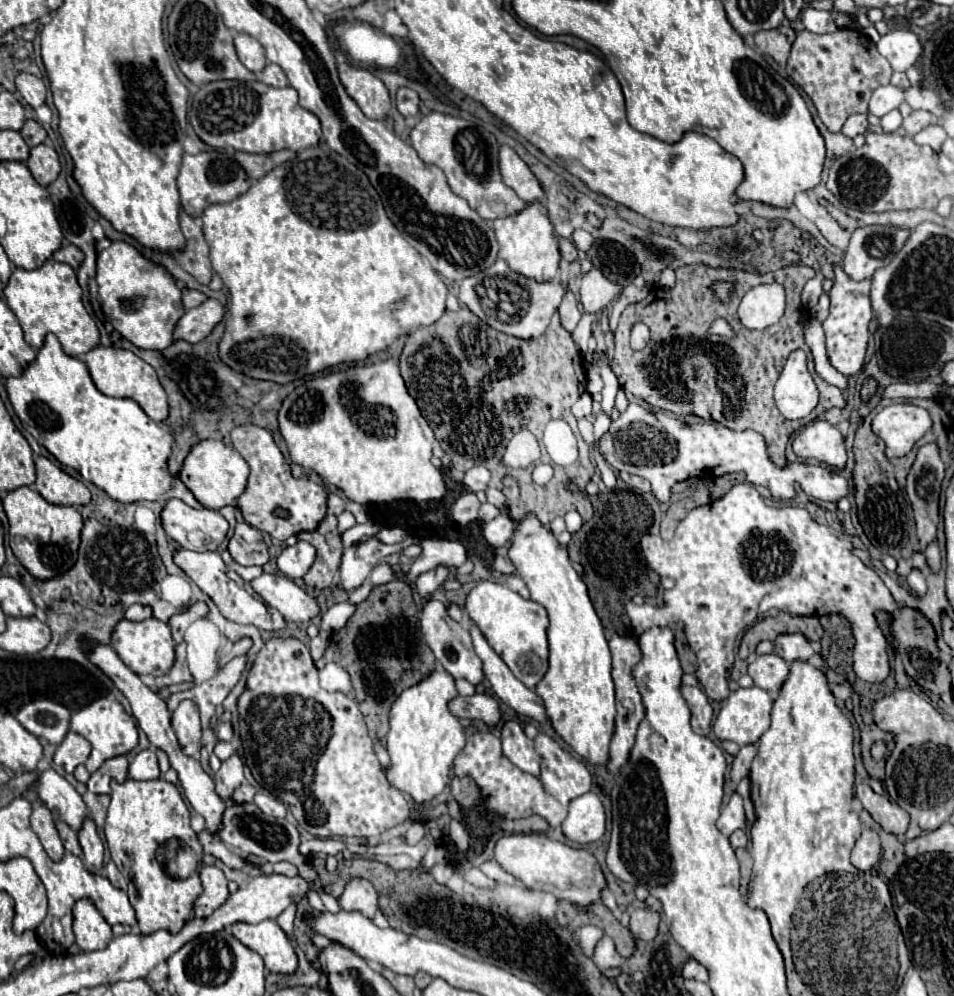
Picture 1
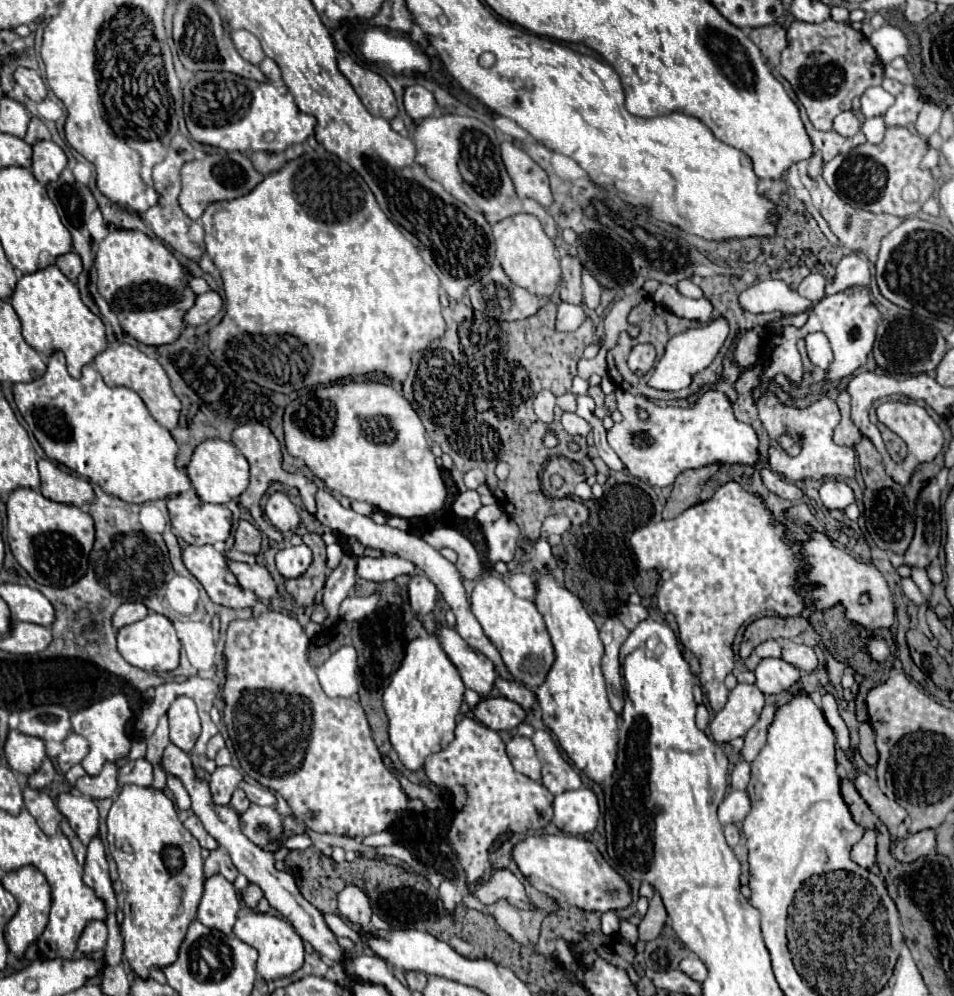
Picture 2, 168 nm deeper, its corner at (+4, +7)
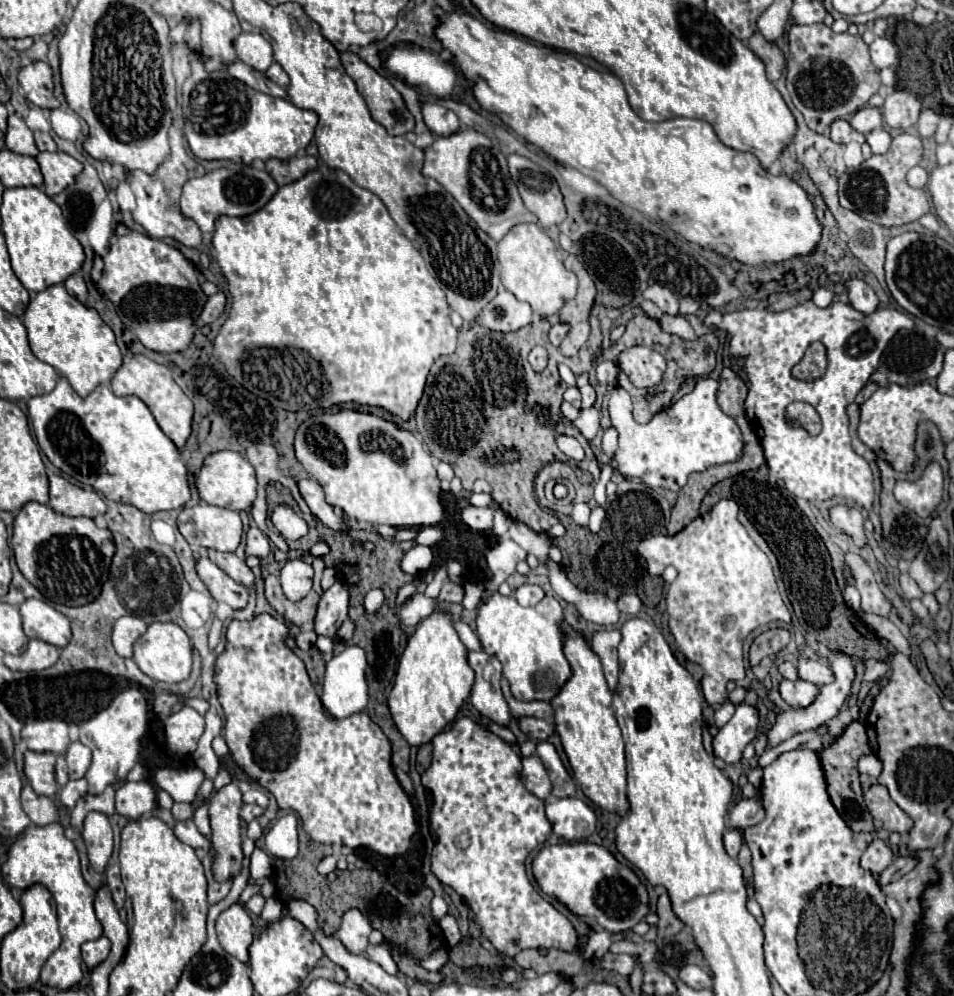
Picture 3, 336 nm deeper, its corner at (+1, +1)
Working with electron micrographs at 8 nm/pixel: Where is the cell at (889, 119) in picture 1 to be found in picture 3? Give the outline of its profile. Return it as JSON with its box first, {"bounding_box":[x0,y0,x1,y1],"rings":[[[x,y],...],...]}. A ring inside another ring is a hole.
{"bounding_box":[866,127,892,153],"rings":[[[878,127],[878,129],[874,129],[872,133],[866,135],[866,143],[870,145],[872,153],[886,153],[888,147],[890,147],[890,141],[892,141],[890,133],[882,127]]]}

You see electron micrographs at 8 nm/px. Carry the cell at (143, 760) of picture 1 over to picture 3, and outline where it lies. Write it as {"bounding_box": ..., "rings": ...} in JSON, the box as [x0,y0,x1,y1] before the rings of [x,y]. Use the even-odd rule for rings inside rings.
{"bounding_box":[116,781,156,821],"rings":[[[126,781],[116,791],[116,813],[130,821],[150,815],[150,811],[154,809],[154,803],[156,803],[154,787],[148,781],[138,781],[138,783]]]}

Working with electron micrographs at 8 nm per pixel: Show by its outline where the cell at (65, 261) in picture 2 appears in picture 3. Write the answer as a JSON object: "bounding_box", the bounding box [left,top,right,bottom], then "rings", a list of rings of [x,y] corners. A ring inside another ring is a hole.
{"bounding_box":[64,273,88,303],"rings":[[[80,273],[72,275],[72,277],[70,277],[70,279],[64,283],[64,287],[68,289],[68,293],[70,293],[72,297],[80,299],[82,303],[86,303],[88,291],[86,291],[86,283],[84,283],[84,279],[82,279],[82,275],[80,275]]]}

